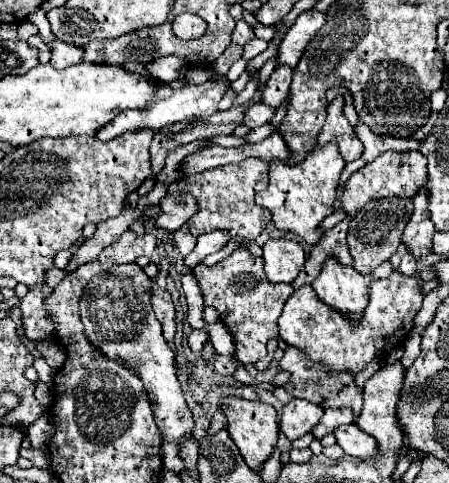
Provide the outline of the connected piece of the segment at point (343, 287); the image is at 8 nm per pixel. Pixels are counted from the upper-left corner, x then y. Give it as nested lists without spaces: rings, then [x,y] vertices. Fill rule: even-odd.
[[[327,258],[321,270],[321,276],[313,282],[313,288],[319,300],[325,302],[329,308],[345,314],[351,320],[359,320],[369,302],[369,296],[367,296],[369,284],[389,276],[391,272],[393,272],[391,264],[383,262],[367,278],[359,274],[353,266],[341,266],[337,260]]]

